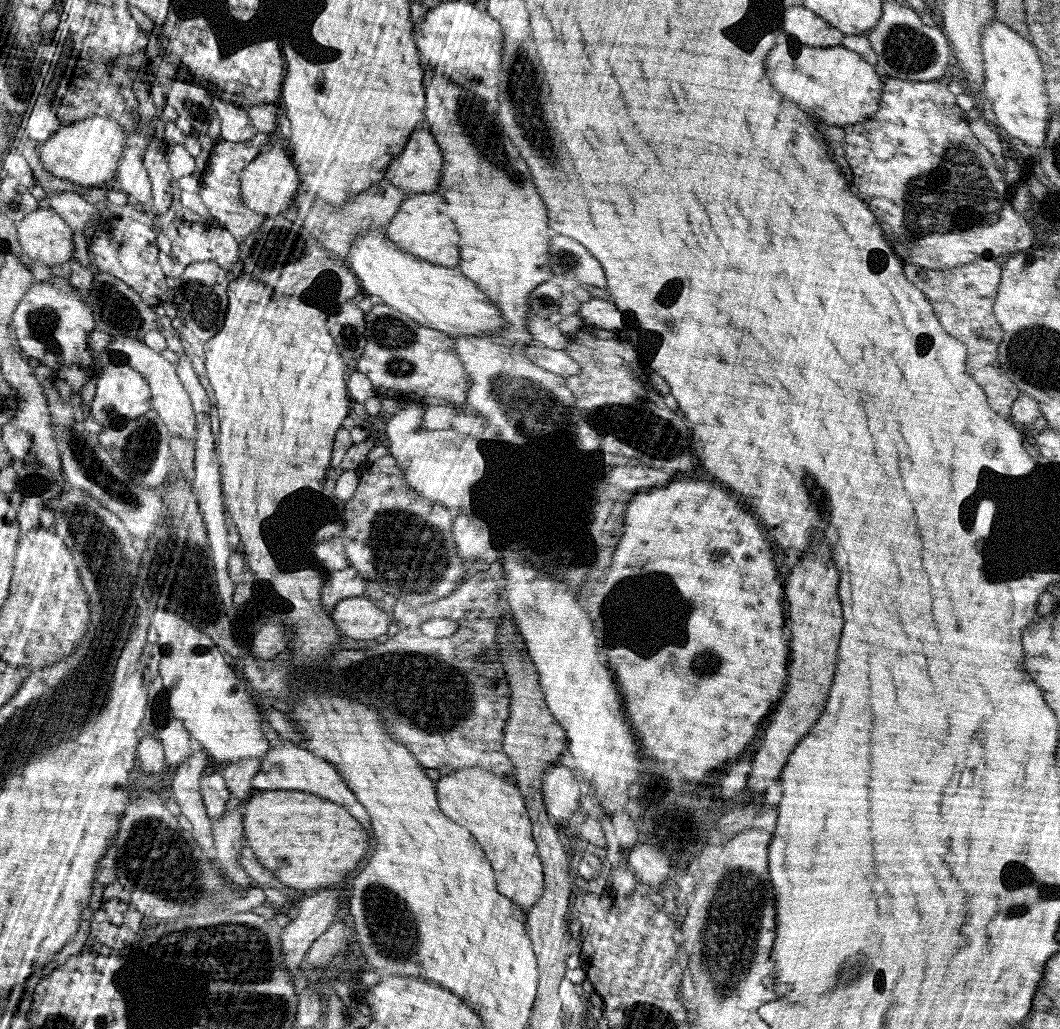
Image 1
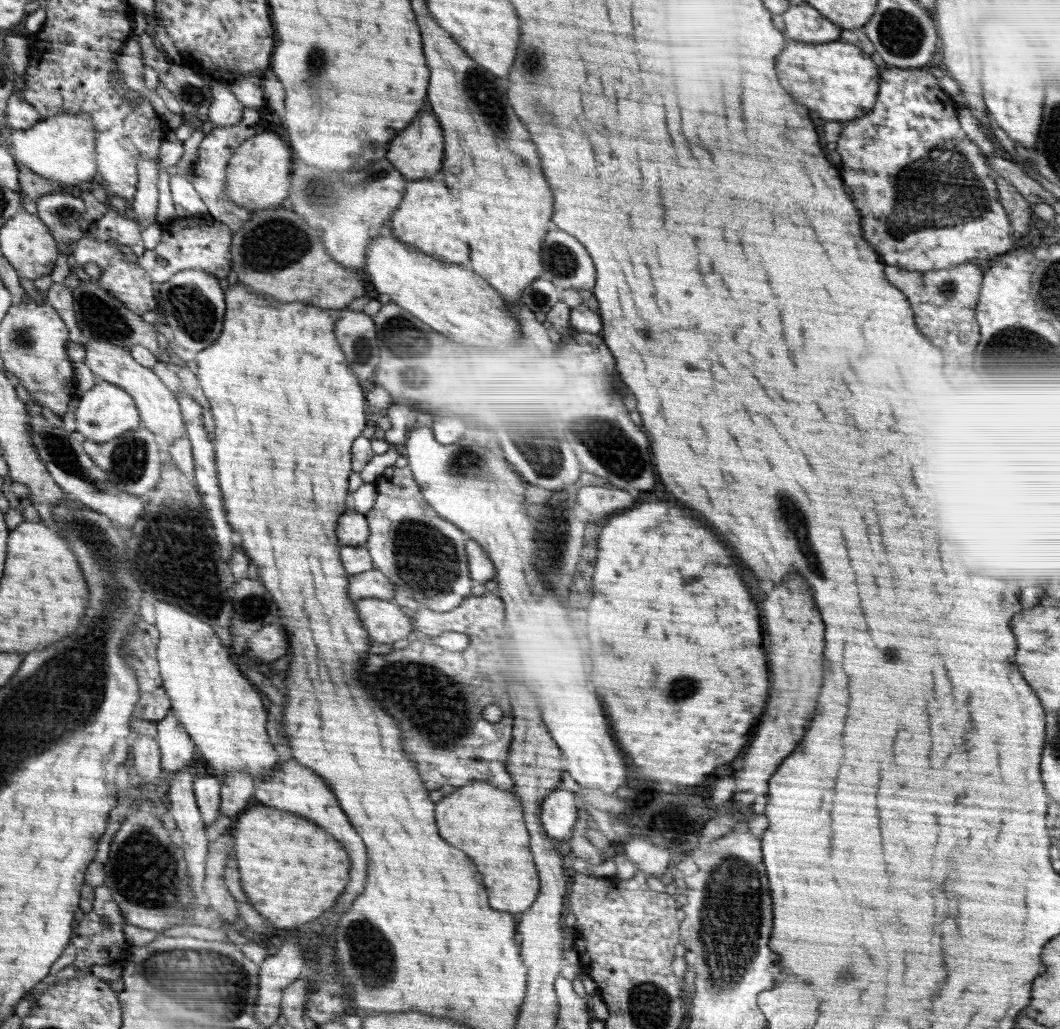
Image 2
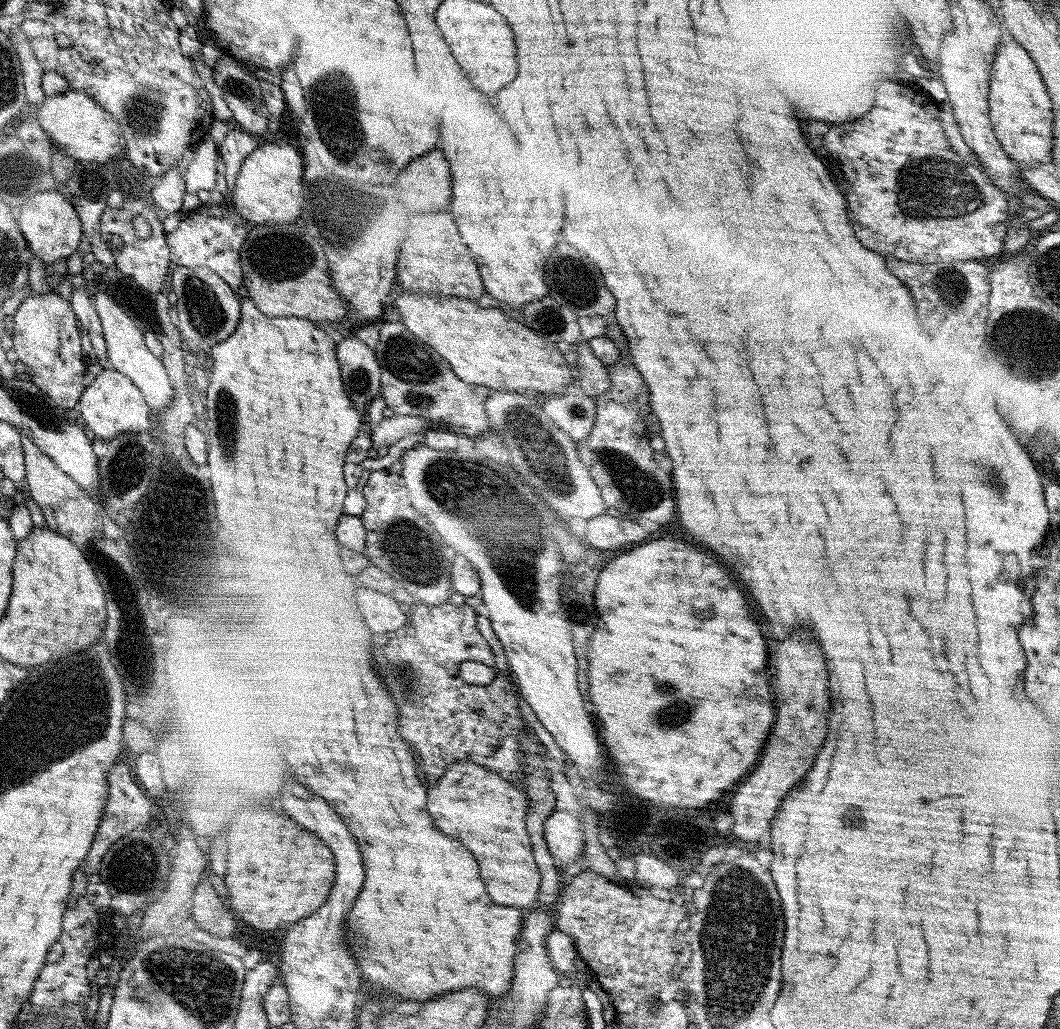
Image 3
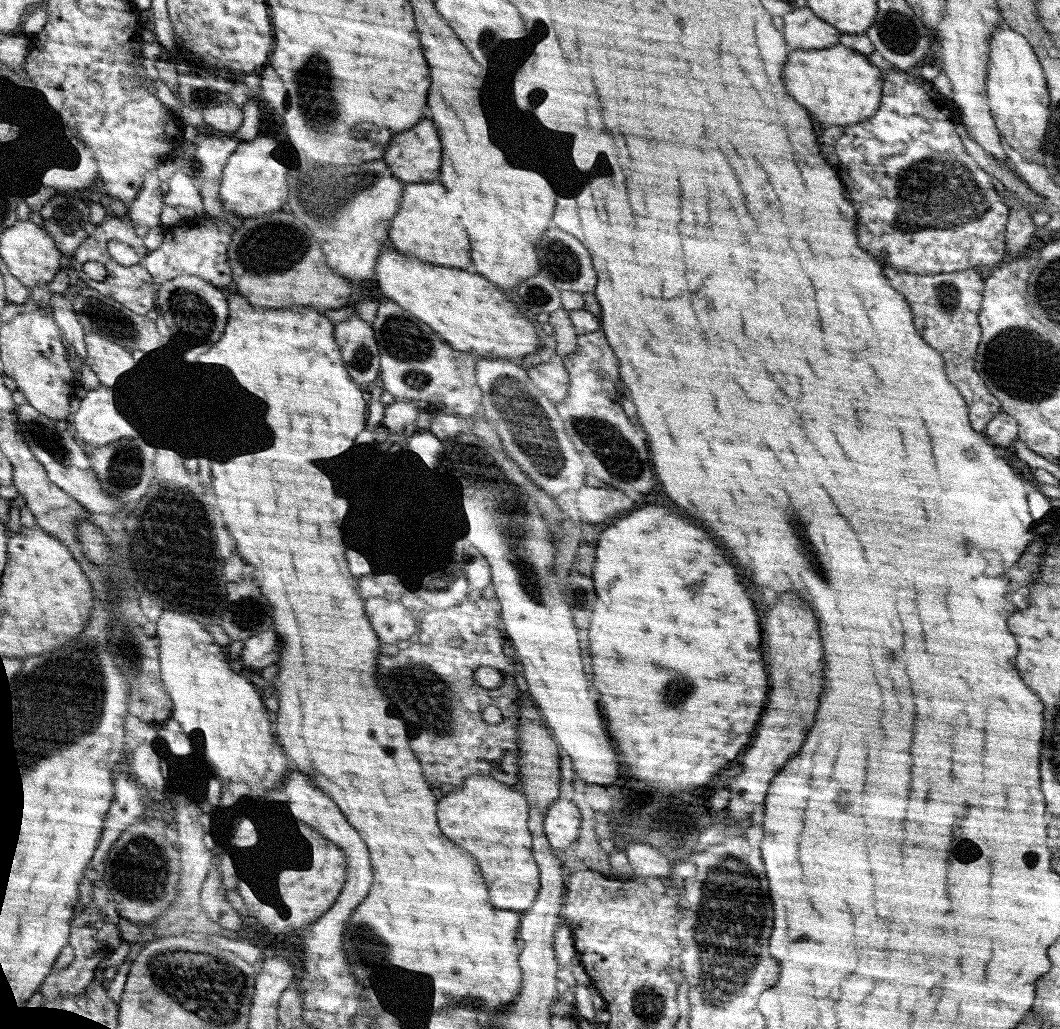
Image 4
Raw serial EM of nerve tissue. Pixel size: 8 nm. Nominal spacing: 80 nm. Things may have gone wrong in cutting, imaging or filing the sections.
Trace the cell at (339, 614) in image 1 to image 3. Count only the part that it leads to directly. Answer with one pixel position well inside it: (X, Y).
(382, 611)

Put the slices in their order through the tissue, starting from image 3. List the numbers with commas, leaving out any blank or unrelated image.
3, 4, 2, 1

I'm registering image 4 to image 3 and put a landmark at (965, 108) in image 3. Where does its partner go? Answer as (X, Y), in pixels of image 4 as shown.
(968, 106)

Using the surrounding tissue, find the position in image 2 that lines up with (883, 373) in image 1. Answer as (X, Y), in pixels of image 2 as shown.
(856, 378)

